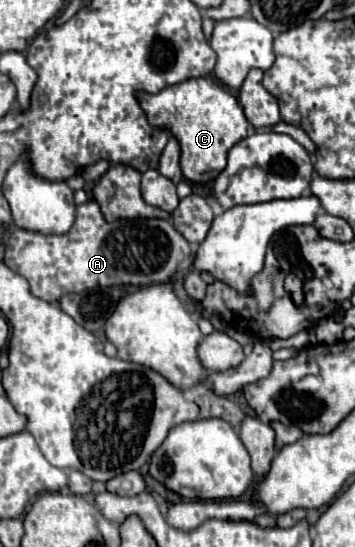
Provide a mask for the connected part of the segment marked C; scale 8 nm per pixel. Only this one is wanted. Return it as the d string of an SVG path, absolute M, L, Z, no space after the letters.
M191 78L167 86L159 96L141 92L139 102L153 126L167 128L179 140L183 176L195 184L211 184L223 172L229 148L249 134L249 122L239 102L211 78Z

